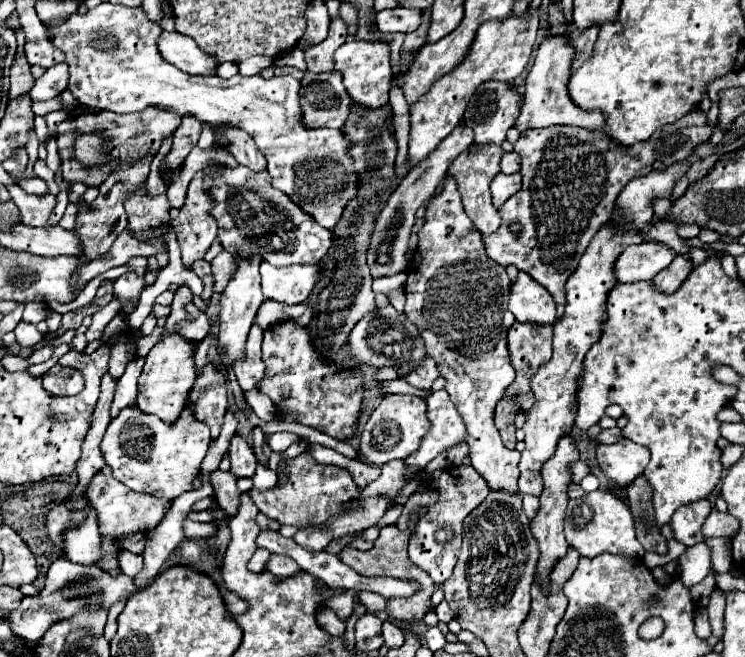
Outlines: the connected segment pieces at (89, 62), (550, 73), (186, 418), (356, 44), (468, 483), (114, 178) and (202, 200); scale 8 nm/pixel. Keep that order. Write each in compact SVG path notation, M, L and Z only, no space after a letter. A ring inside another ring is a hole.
M102 2L100 6L88 10L86 14L72 14L58 32L58 26L46 26L48 36L56 48L66 54L66 64L70 66L70 92L74 98L96 110L110 110L116 114L140 112L148 106L156 106L162 110L172 110L180 116L194 116L206 124L228 124L248 132L260 152L268 160L268 174L272 178L272 186L280 192L288 194L294 204L298 204L308 216L312 216L320 226L328 228L334 236L334 228L342 218L342 212L350 200L358 194L358 172L354 162L348 156L350 142L344 140L342 130L310 130L302 124L302 106L300 106L300 80L292 76L274 76L270 80L262 76L244 78L240 74L222 80L218 76L190 76L172 64L168 64L158 54L158 36L162 32L158 22L148 20L144 8L118 6L110 2Z
M546 36L544 42L540 44L536 52L534 66L526 78L526 100L522 106L522 112L516 120L516 128L520 132L528 128L542 128L542 126L552 126L552 124L570 124L570 126L580 126L588 130L598 130L604 132L604 116L600 112L584 112L578 108L570 96L568 96L568 80L570 80L570 64L574 58L574 48L568 44L568 38L562 36Z
M184 408L174 426L166 426L164 422L156 420L156 432L140 432L136 438L118 442L116 448L102 448L102 456L112 468L114 478L126 484L130 490L174 500L192 490L192 482L200 474L200 462L204 460L208 446L210 430L206 424L194 420L190 410Z
M364 40L344 42L334 52L334 70L342 74L344 88L354 102L358 104L362 102L362 106L368 108L378 108L382 104L388 106L392 70L390 70L390 48L386 42L364 42Z
M450 466L438 480L428 480L424 492L416 492L408 502L418 498L416 504L428 506L428 512L418 520L416 532L410 538L410 560L426 570L436 584L444 582L456 564L456 552L462 544L462 520L488 496L490 488L486 480L472 466ZM456 506L456 508L454 508ZM456 518L456 520L454 520Z
M146 156L130 164L122 164L122 168L118 168L118 172L112 172L106 184L98 188L100 190L98 198L78 208L78 222L72 232L78 232L78 236L82 236L82 248L86 248L86 256L82 256L82 260L96 260L98 256L106 256L106 252L110 252L114 240L128 224L126 212L124 212L124 200L148 178L150 162L152 162L152 156Z
M198 172L188 188L186 204L180 208L180 216L172 222L180 250L182 250L182 264L190 268L190 264L206 254L212 240L216 238L216 220L210 216L210 208L214 202L206 194L202 186L204 172Z

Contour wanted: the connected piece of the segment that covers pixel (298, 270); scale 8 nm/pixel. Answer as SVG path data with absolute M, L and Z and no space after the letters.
M262 262L260 276L264 286L264 298L282 304L302 304L312 294L320 272L320 264L294 264L286 268L276 268L268 262Z

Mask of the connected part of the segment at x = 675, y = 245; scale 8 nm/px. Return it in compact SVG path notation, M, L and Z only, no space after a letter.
M654 220L652 226L650 226L650 230L648 230L648 238L654 240L654 242L668 244L676 254L682 254L682 256L690 258L690 248L692 248L692 246L690 246L686 240L680 240L674 222Z

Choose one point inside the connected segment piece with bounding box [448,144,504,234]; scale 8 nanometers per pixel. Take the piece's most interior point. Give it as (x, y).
(472, 170)

